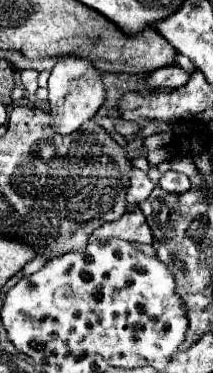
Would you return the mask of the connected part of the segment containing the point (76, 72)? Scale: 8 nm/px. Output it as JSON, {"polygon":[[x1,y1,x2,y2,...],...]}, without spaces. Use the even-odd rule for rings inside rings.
{"polygon":[[62,56,58,58,58,64,52,68,50,80,48,80,48,102,50,102,50,114,52,114,52,128,58,134,72,134,76,132,86,120,94,118,98,108,104,104,106,98,106,86,102,84,102,74,90,60,82,60,80,56]]}

